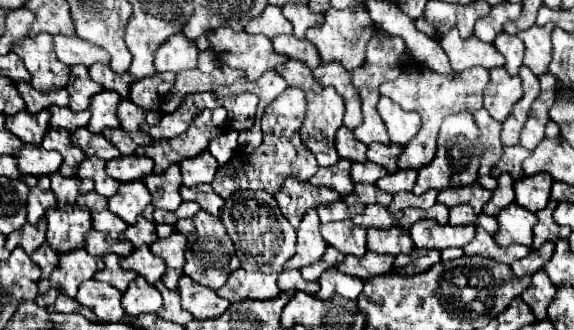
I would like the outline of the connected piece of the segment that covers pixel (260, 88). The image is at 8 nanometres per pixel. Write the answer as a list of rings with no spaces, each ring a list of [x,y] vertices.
[[[268,71],[256,81],[244,81],[244,87],[246,87],[246,91],[252,91],[252,93],[258,95],[258,99],[260,99],[260,103],[258,103],[258,109],[260,109],[258,117],[260,117],[262,109],[268,103],[272,103],[288,87],[288,83],[276,71]]]

